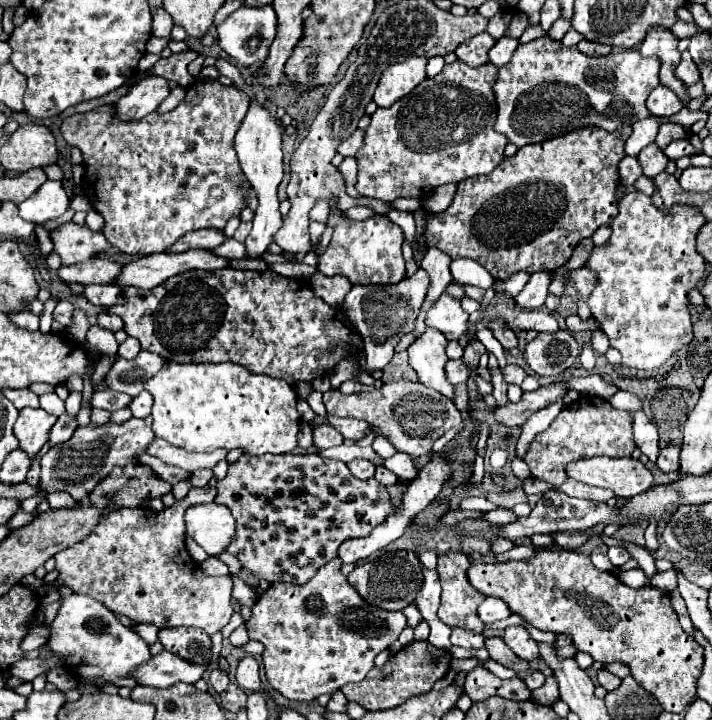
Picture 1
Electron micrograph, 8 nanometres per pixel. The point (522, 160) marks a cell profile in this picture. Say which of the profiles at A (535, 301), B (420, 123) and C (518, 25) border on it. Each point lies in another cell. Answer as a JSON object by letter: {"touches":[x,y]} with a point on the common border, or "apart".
{"A":{"touches":[542,270]},"B":{"touches":[483,174]},"C":"apart"}

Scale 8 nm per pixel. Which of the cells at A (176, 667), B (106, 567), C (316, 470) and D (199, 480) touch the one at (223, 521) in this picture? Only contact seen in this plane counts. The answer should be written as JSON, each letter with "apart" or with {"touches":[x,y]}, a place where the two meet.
{"A":"apart","B":{"touches":[187,509]},"C":{"touches":[234,520]},"D":"apart"}

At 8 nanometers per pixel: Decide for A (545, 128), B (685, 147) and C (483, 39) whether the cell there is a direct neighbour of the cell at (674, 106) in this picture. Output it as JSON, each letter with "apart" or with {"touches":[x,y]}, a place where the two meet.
{"A":{"touches":[647,98]},"B":"apart","C":"apart"}

